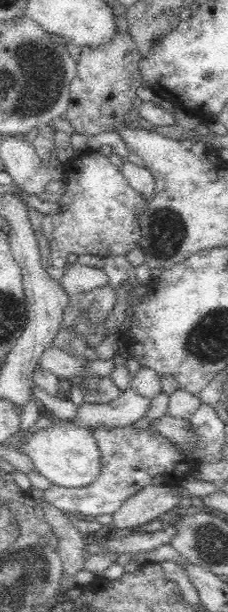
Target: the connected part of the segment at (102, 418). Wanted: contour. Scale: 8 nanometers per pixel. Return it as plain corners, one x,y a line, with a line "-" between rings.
129,388
122,392
119,398
107,403
92,404
84,401
81,406
76,406
75,415
70,419
70,423
90,432
99,427
127,427
146,416
150,401
151,399
143,398

